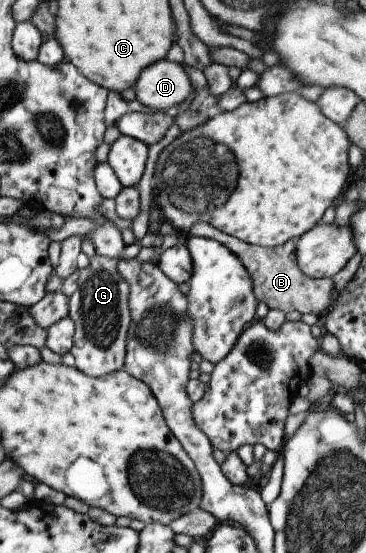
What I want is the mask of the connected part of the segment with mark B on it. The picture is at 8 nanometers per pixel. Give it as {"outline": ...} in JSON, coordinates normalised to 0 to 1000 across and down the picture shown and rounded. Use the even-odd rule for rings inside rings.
{"outline":[[[546,401],[519,409],[514,427],[587,432],[628,452],[669,483],[689,510],[689,526],[705,546],[721,546],[735,559],[762,559],[776,566],[811,562],[880,571],[910,550],[913,517],[904,505],[863,505],[828,495],[809,476],[809,434],[795,432],[743,447],[710,447],[658,438],[650,430],[617,425],[574,405]]]}

